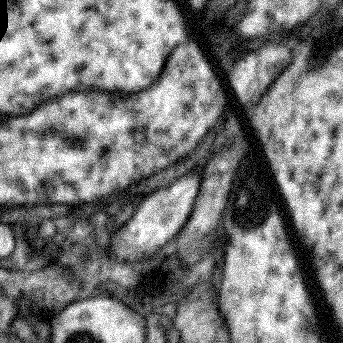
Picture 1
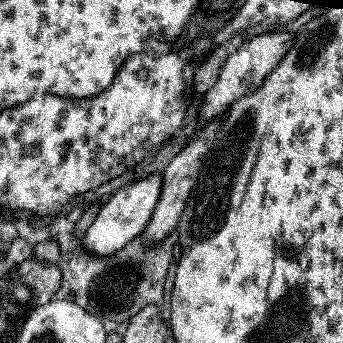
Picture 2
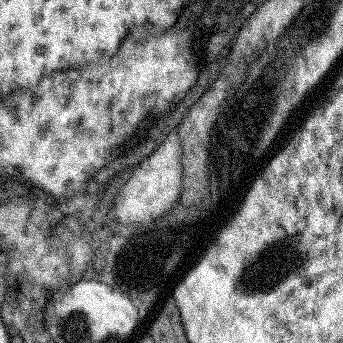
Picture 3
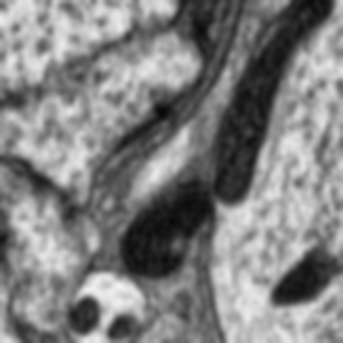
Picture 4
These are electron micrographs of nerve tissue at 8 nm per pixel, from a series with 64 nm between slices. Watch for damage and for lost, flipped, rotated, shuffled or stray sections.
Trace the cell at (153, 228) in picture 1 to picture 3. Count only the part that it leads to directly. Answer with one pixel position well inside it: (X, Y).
(155, 184)

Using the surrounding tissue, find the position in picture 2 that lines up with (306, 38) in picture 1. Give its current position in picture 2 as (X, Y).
(298, 31)

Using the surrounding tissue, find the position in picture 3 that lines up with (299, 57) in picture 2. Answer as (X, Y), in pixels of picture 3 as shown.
(308, 22)

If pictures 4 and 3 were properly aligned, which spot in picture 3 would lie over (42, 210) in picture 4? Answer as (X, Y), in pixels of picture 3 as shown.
(31, 215)

